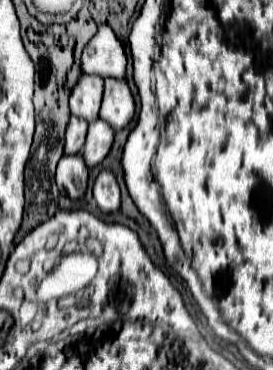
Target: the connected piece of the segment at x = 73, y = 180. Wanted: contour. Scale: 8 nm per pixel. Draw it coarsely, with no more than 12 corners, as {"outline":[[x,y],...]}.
{"outline":[[62,156],[56,186],[70,200],[86,190],[82,156]]}

